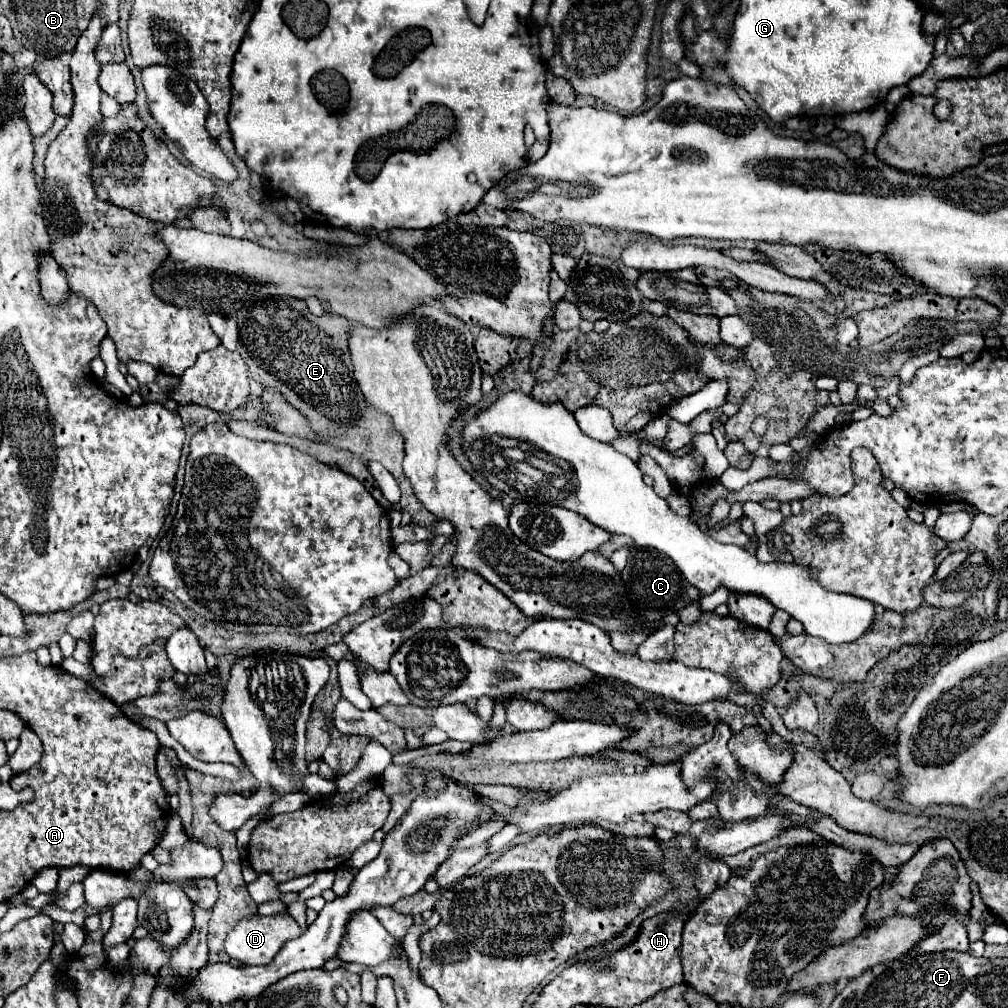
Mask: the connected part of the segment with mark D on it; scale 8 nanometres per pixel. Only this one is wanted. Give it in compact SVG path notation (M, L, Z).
M252 915L250 919L240 921L226 937L226 953L232 959L238 959L242 965L268 965L274 955L290 941L298 939L304 929L294 921L292 915L272 915L272 919L264 915Z

